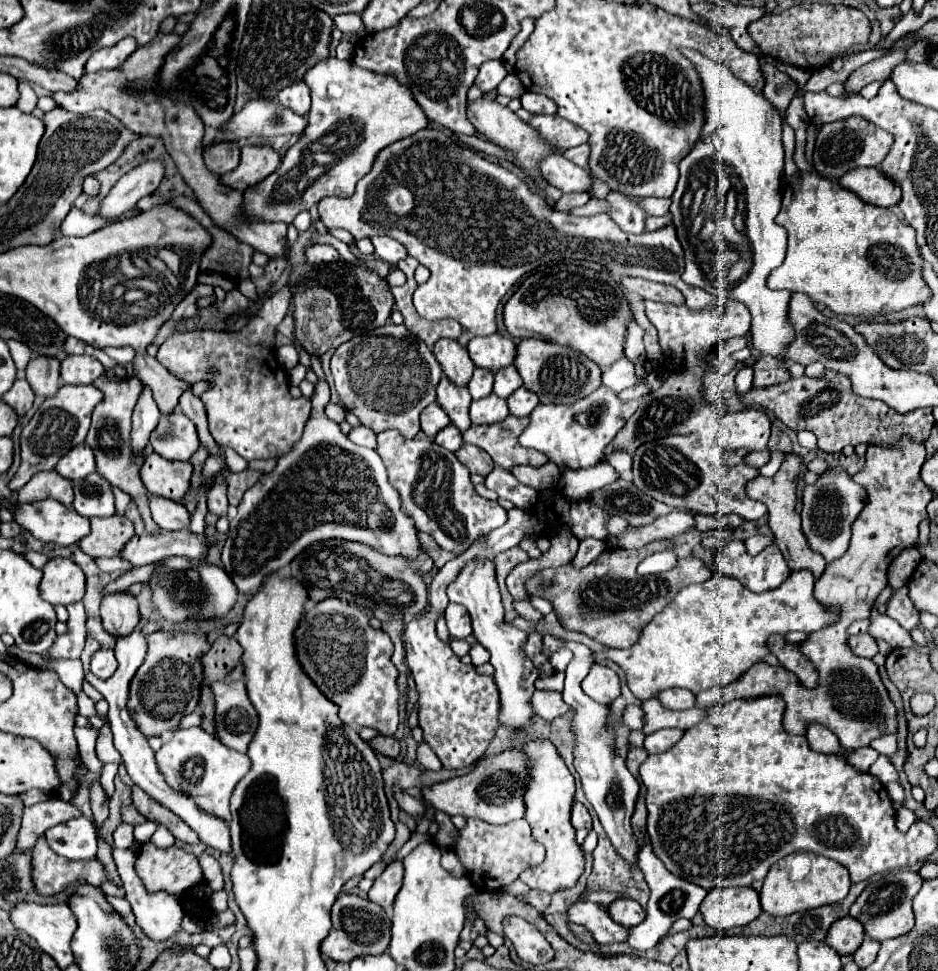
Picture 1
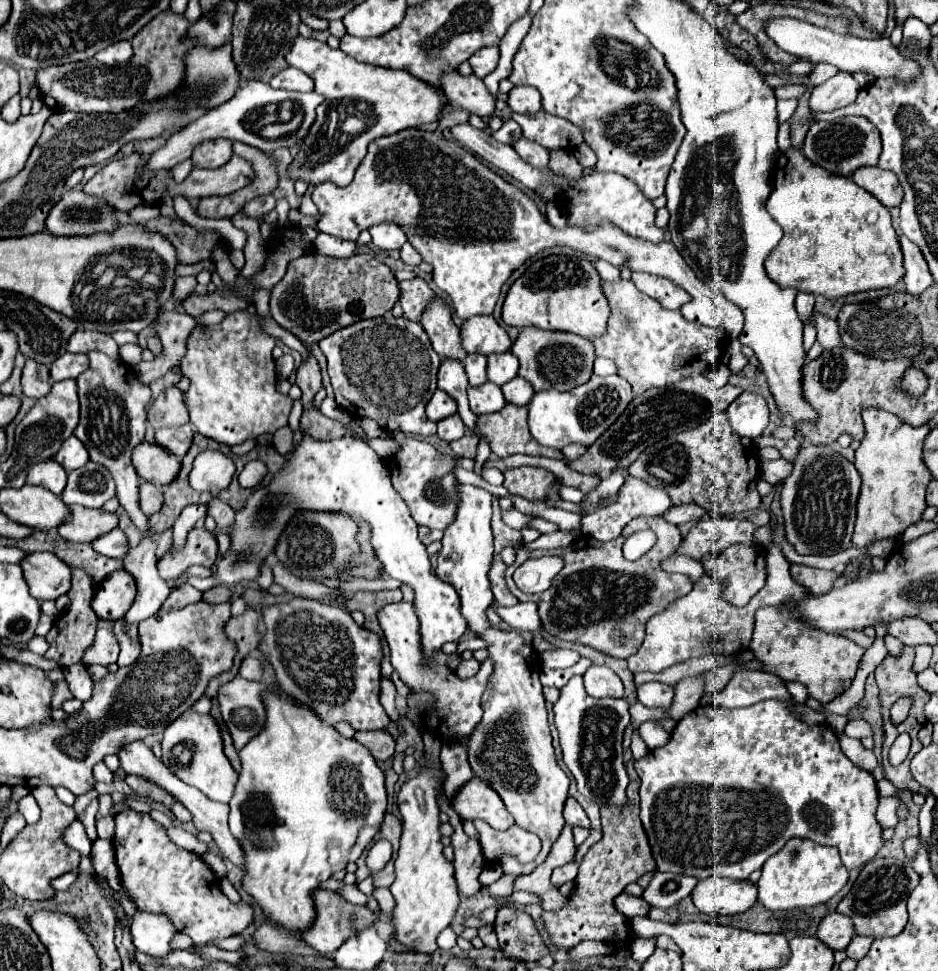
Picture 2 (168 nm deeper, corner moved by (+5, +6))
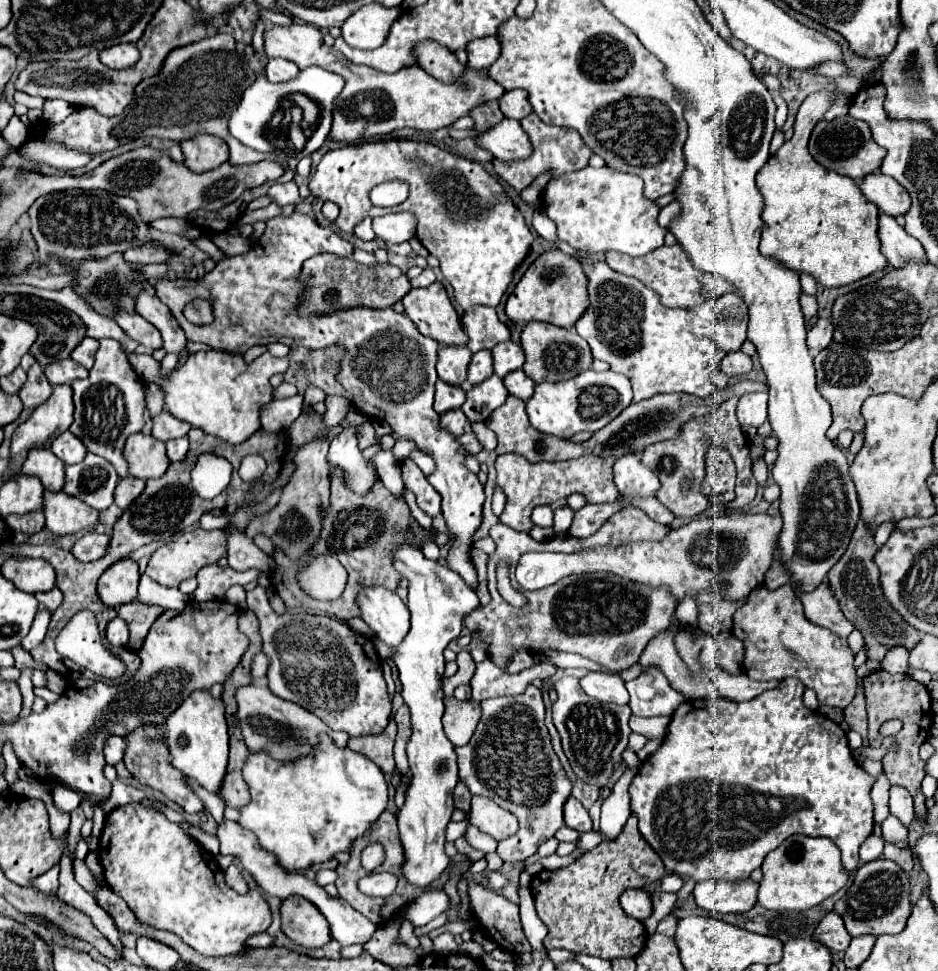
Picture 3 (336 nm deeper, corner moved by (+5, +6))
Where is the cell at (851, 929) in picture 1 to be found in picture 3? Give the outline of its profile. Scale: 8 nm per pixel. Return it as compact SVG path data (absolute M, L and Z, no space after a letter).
M828 912L828 916L824 916L824 920L818 922L814 938L820 944L824 944L830 952L844 952L852 940L852 936L848 936L848 930L844 928L844 922L836 912Z

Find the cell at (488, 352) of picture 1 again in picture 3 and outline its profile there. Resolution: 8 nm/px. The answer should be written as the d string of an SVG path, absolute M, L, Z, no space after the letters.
M468 308L468 312L462 316L462 326L470 338L468 348L472 352L492 350L498 342L510 340L510 330L498 320L494 308Z

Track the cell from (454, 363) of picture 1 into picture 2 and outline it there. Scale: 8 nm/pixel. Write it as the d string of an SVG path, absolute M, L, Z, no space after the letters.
M436 300L428 306L422 316L422 326L432 342L432 348L438 352L440 358L452 358L462 362L466 352L460 344L460 330L450 318L450 308L444 300Z

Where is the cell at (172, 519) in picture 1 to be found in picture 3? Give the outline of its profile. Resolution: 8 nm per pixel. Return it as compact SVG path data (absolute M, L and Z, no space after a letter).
M132 476L120 478L116 484L116 492L114 492L114 504L122 510L128 508L140 496L144 486L146 486L146 482L140 478L132 478Z

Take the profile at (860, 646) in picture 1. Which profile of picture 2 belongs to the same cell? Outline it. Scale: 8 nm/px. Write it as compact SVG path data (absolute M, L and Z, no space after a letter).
M772 606L756 612L756 626L750 648L756 658L764 662L764 670L780 676L782 680L800 682L808 688L808 694L822 704L828 704L840 696L852 682L856 668L864 656L864 648L840 634L828 634L798 620L796 614L778 610Z

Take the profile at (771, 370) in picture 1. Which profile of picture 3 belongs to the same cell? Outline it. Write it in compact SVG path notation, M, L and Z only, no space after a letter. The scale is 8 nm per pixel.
M728 352L722 362L720 362L720 370L726 376L746 376L752 370L752 360L748 354L744 352Z

